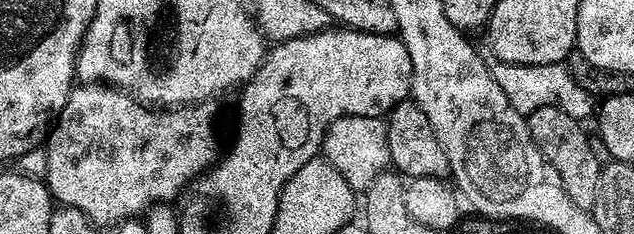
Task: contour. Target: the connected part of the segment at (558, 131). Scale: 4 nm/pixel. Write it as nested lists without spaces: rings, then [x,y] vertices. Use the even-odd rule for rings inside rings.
[[[548,106],[537,108],[537,112],[526,115],[526,119],[529,136],[543,153],[543,159],[554,168],[557,176],[561,176],[561,184],[569,200],[573,200],[577,208],[588,212],[594,211],[601,161],[599,162],[586,132],[583,131],[584,123],[580,119],[569,116],[569,112],[561,112],[561,108]]]

